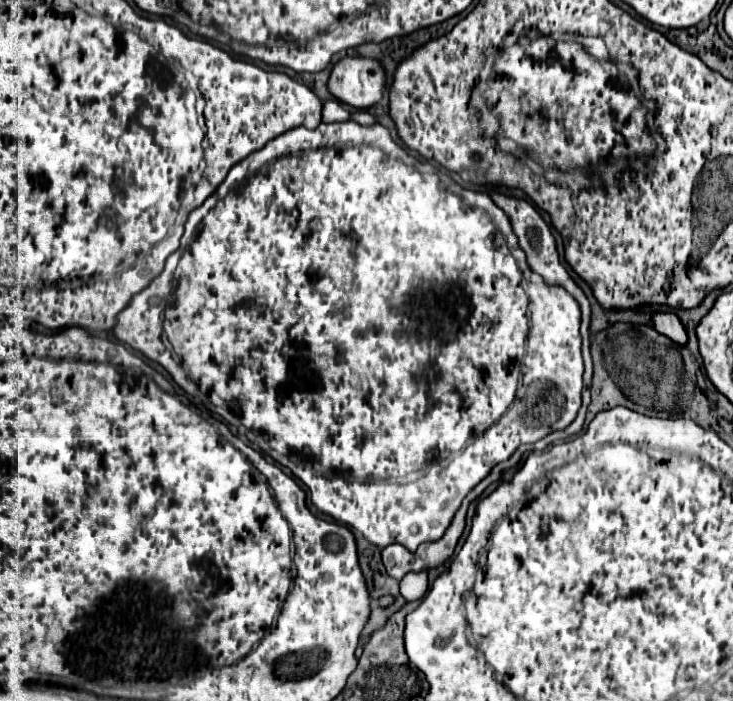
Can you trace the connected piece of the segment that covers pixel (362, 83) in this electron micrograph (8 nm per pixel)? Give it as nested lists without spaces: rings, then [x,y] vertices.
[[[341,58],[333,64],[329,94],[353,108],[369,108],[381,100],[385,88],[385,74],[377,60],[369,58]]]

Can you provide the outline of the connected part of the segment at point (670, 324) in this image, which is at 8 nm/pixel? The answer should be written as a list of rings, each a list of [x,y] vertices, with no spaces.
[[[667,312],[667,314],[655,314],[653,316],[653,328],[659,332],[659,334],[663,334],[663,336],[667,336],[669,340],[673,340],[675,344],[679,344],[679,346],[683,346],[685,342],[687,342],[687,332],[685,332],[685,328],[683,328],[683,324],[681,324],[681,320],[675,316],[675,314],[671,314],[671,312]]]

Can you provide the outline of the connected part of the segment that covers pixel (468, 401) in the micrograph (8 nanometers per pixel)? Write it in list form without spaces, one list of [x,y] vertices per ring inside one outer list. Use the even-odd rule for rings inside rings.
[[[321,122],[315,130],[307,130],[305,126],[299,126],[273,138],[261,150],[249,154],[247,158],[231,168],[225,181],[215,190],[215,194],[209,196],[202,206],[189,214],[180,240],[180,247],[183,248],[168,257],[165,270],[143,292],[139,292],[131,300],[131,304],[117,316],[117,324],[112,329],[118,342],[133,350],[139,350],[151,362],[161,364],[187,394],[193,392],[193,384],[195,384],[197,390],[207,394],[215,404],[219,404],[221,400],[221,404],[227,404],[227,408],[235,408],[239,422],[247,430],[255,432],[257,438],[261,438],[261,432],[273,432],[267,436],[263,434],[267,448],[261,448],[261,450],[267,452],[281,466],[289,468],[293,476],[297,476],[311,490],[311,500],[317,506],[317,510],[339,520],[339,524],[359,530],[371,544],[379,548],[385,548],[397,542],[405,546],[409,552],[415,552],[421,542],[439,540],[445,534],[455,512],[461,506],[461,500],[491,472],[495,464],[509,460],[511,454],[521,444],[533,444],[553,430],[565,430],[577,416],[577,410],[581,406],[581,390],[583,390],[579,304],[563,288],[549,288],[541,280],[541,276],[537,276],[535,272],[529,272],[525,264],[525,254],[521,252],[517,244],[517,236],[513,236],[509,218],[488,194],[457,186],[451,180],[449,173],[443,173],[432,162],[426,161],[426,167],[420,167],[415,164],[415,160],[417,158],[408,156],[407,150],[402,145],[395,144],[391,140],[389,130],[385,130],[379,123],[365,128],[355,122],[333,122],[333,124]],[[455,246],[457,246],[457,256],[463,258],[463,262],[469,262],[469,270],[449,268],[451,262],[453,264],[457,262]],[[357,324],[365,324],[365,328],[373,328],[373,332],[385,334],[385,356],[381,356],[381,360],[369,360],[369,356],[373,356],[373,340],[377,340],[377,334],[365,336],[361,328],[357,328]],[[163,332],[167,334],[167,340],[171,342],[173,352],[177,354],[181,364],[177,364],[171,352],[165,348],[161,340]],[[521,358],[523,358],[523,368],[521,368],[521,382],[519,382],[517,360]],[[513,392],[517,392],[515,404],[513,404]],[[517,402],[521,402],[527,420],[521,420],[521,408],[517,408]],[[435,452],[437,452],[437,466],[431,466],[435,460]]]

